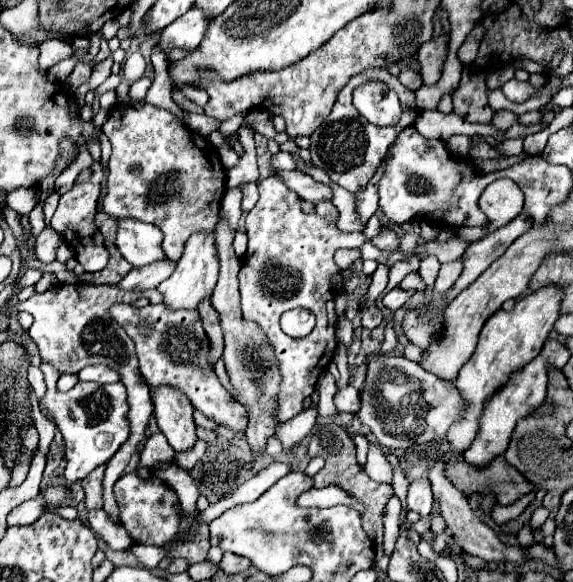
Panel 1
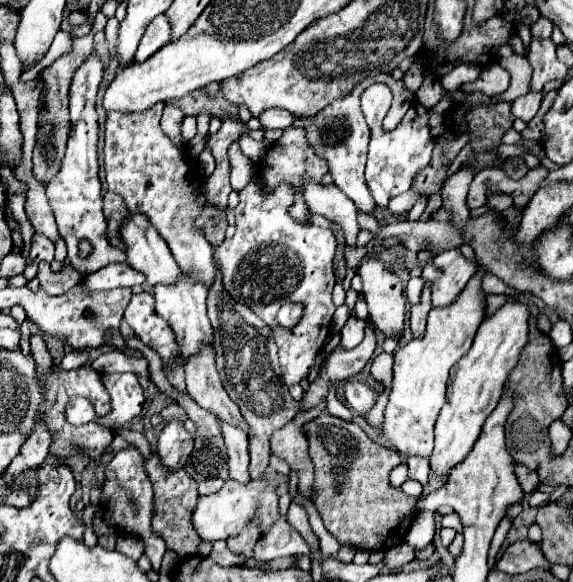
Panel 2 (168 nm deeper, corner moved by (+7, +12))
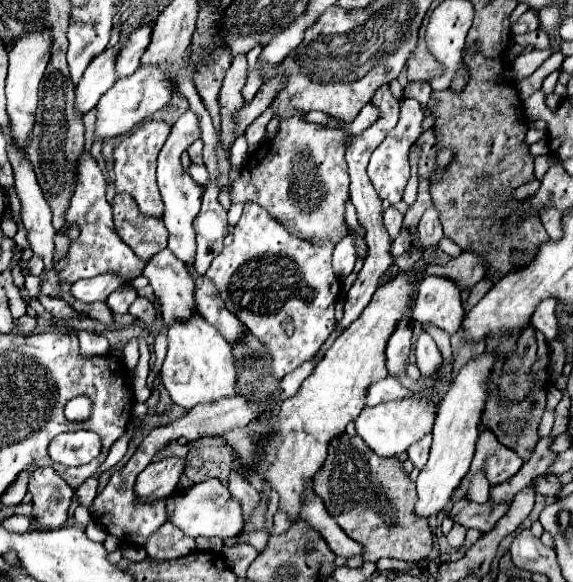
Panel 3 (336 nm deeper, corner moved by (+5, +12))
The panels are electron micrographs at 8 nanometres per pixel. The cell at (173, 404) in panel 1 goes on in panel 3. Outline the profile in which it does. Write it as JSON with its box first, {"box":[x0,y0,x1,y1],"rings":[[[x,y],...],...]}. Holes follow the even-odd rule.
{"box":[136,456,186,502],"rings":[[[170,456],[162,462],[150,464],[144,472],[140,472],[136,480],[136,494],[146,502],[170,496],[176,490],[176,484],[184,474],[184,468],[186,458],[180,456]]]}

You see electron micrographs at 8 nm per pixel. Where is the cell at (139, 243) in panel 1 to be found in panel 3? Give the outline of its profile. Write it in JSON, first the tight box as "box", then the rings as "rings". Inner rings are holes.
{"box":[142,248,194,328],"rings":[[[168,248],[160,250],[158,254],[154,254],[148,262],[146,268],[142,272],[148,280],[150,286],[160,302],[160,314],[162,320],[168,328],[168,324],[172,324],[174,320],[184,320],[186,316],[190,316],[190,312],[194,312],[194,284],[190,284],[190,274],[186,272],[186,266],[182,264],[182,260],[178,260]]]}

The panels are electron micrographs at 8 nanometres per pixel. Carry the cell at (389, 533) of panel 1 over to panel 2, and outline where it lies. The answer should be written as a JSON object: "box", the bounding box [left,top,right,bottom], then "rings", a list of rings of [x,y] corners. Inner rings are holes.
{"box":[390,462,408,488],"rings":[[[402,462],[402,464],[398,464],[398,466],[390,472],[390,482],[392,482],[394,488],[400,488],[406,480],[408,480],[408,468],[406,468],[406,464]]]}

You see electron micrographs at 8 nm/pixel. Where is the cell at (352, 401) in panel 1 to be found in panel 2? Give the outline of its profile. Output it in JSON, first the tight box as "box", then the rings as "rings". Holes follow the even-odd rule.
{"box":[344,380,382,414],"rings":[[[348,380],[344,386],[344,392],[346,392],[348,406],[352,406],[358,414],[366,414],[376,404],[382,388],[372,386],[372,384],[364,384],[358,380]]]}

